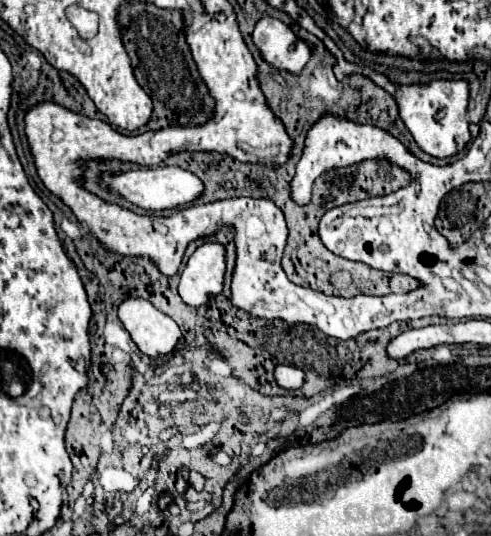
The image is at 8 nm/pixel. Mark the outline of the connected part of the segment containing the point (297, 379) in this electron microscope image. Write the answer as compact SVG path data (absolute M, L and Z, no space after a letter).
M280 364L275 367L275 382L279 388L297 390L305 382L305 372L293 366Z

